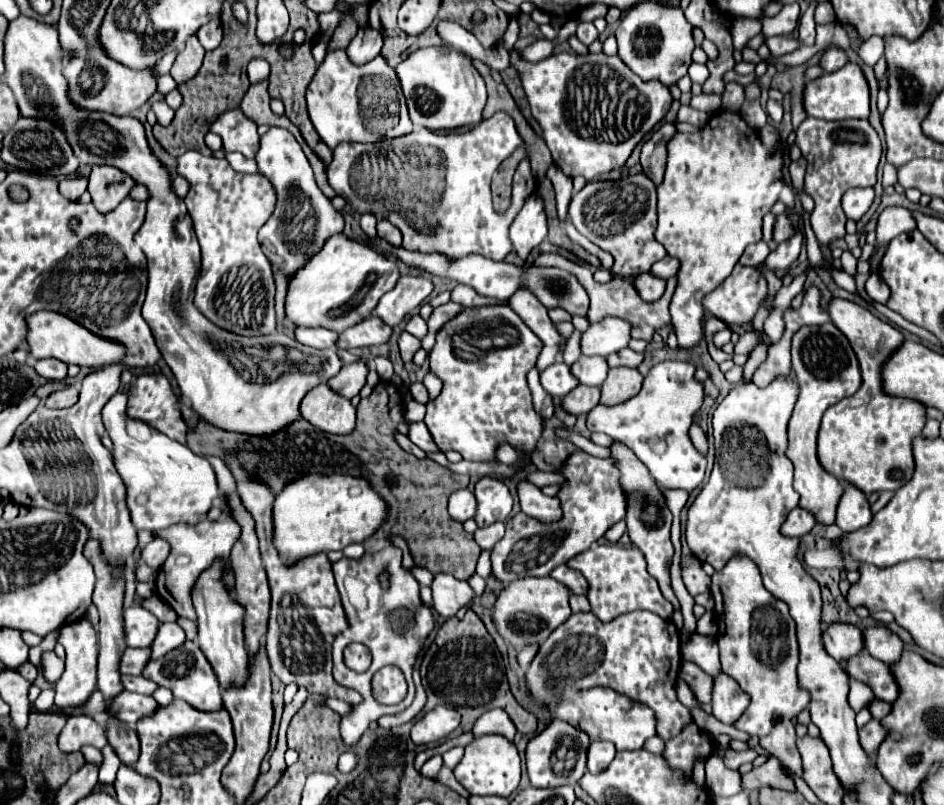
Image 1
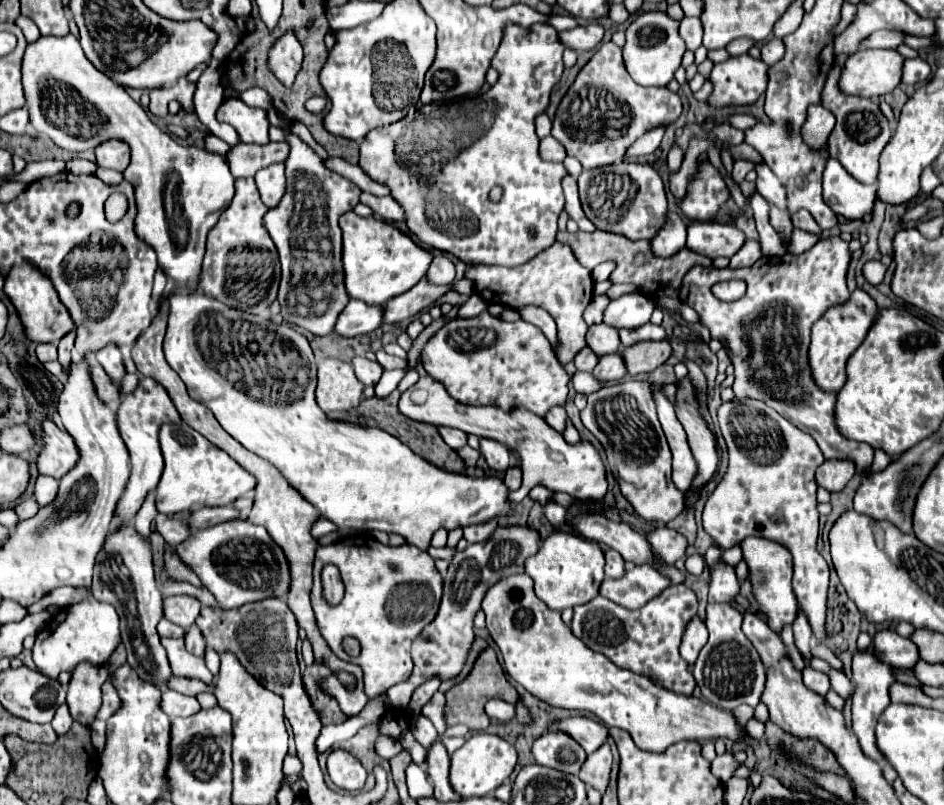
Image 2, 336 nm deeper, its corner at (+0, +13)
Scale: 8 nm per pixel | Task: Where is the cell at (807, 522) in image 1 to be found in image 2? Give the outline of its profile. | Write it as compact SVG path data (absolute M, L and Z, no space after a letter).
M824 460L816 470L816 484L824 486L828 492L842 490L850 478L856 474L854 460Z

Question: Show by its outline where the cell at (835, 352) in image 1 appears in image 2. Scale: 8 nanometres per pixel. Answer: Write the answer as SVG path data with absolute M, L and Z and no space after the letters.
M856 288L850 300L842 306L830 308L814 326L812 326L812 342L810 342L810 366L814 370L814 380L824 390L838 392L846 382L846 360L850 354L864 342L868 330L876 322L880 310L876 300L866 294L862 288Z

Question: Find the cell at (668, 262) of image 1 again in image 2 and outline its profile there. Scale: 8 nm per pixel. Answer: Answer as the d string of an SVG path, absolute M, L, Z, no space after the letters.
M696 222L688 226L688 246L698 254L706 254L708 258L718 256L734 256L742 244L746 242L746 234L732 224L720 222Z

